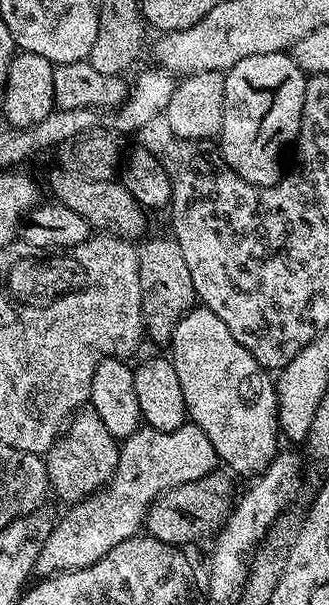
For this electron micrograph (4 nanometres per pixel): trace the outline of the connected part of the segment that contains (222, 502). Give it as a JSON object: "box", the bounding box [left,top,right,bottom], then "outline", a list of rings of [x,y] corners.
{"box":[146,472,237,548],"outline":[[[227,472],[203,473],[201,480],[191,480],[189,484],[167,490],[147,513],[146,533],[180,548],[186,547],[186,542],[195,542],[206,534],[214,535],[222,530],[237,501],[237,490],[235,494],[235,486],[231,481],[232,475]]]}

